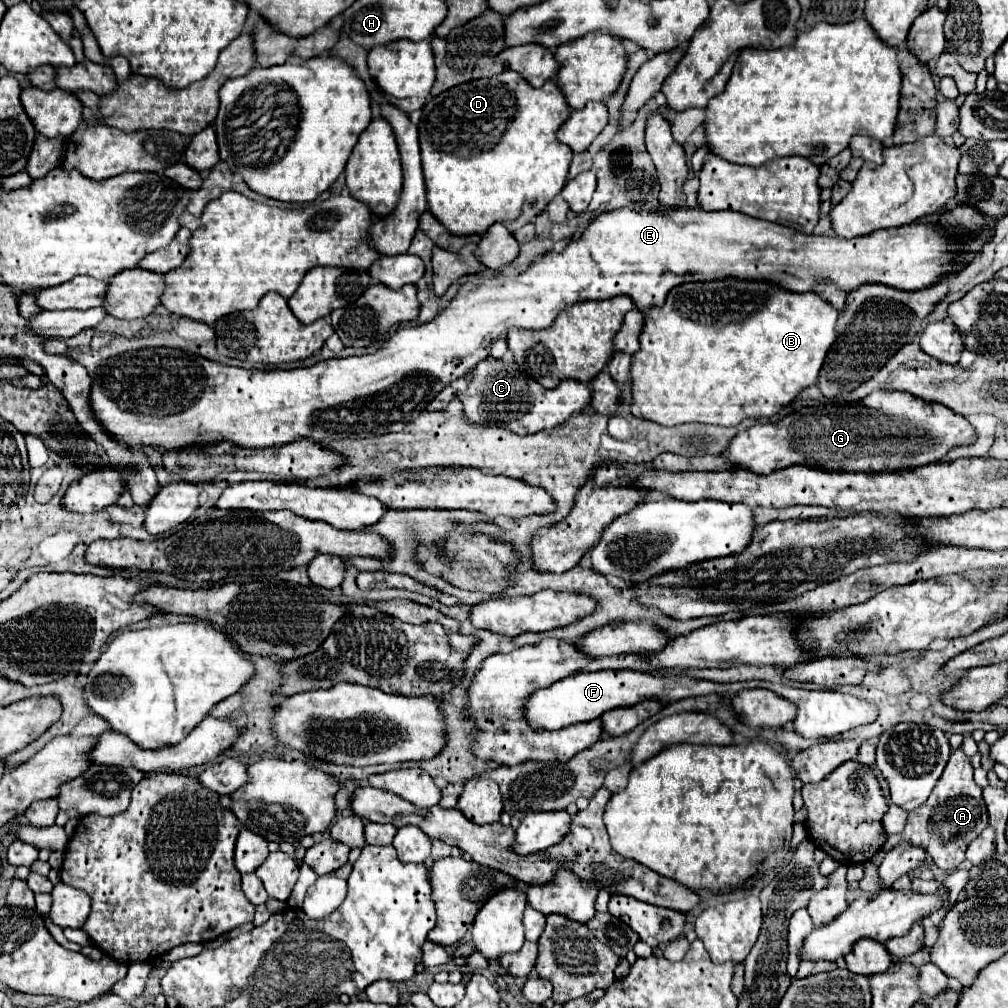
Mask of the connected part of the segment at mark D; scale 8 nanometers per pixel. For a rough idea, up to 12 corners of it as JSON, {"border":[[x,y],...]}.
{"border":[[514,70],[418,124],[428,210],[510,232],[566,186],[570,106]]}

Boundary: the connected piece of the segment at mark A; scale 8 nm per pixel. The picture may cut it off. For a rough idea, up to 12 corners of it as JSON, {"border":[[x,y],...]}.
{"border":[[952,750],[930,798],[908,814],[900,842],[956,868],[988,826],[970,758]]}

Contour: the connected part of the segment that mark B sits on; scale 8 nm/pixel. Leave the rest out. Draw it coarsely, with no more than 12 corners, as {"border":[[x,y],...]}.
{"border":[[770,280],[674,286],[632,414],[772,418],[818,382],[840,310]]}

